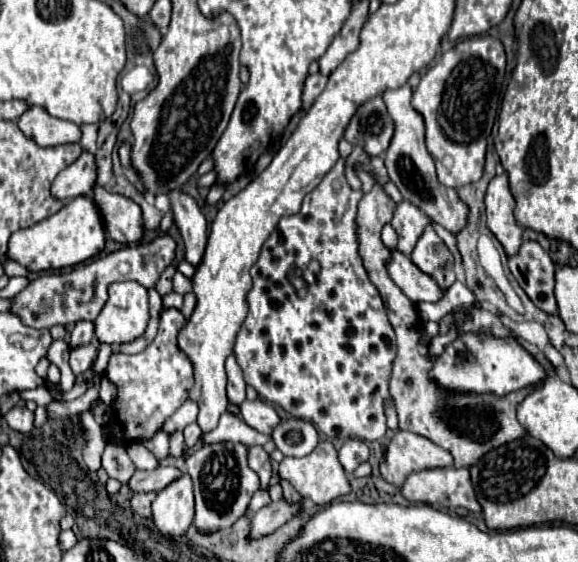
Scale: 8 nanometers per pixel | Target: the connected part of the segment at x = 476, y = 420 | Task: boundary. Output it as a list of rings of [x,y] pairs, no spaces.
[[[375,183],[372,190],[364,194],[358,204],[358,241],[360,255],[364,267],[368,271],[370,281],[382,295],[388,319],[396,331],[398,339],[398,357],[392,367],[390,393],[396,399],[396,413],[400,419],[400,429],[418,433],[442,449],[450,451],[454,457],[454,467],[472,467],[484,453],[506,445],[508,441],[516,441],[526,435],[526,429],[520,425],[516,417],[516,409],[520,401],[536,391],[540,385],[530,385],[528,389],[518,389],[516,393],[508,393],[508,397],[496,397],[494,393],[478,395],[478,393],[452,393],[452,389],[444,389],[438,381],[430,379],[430,369],[436,361],[436,355],[428,355],[428,345],[420,341],[422,337],[422,317],[418,315],[416,303],[410,301],[400,287],[388,275],[388,249],[380,239],[382,227],[392,219],[396,203]]]

